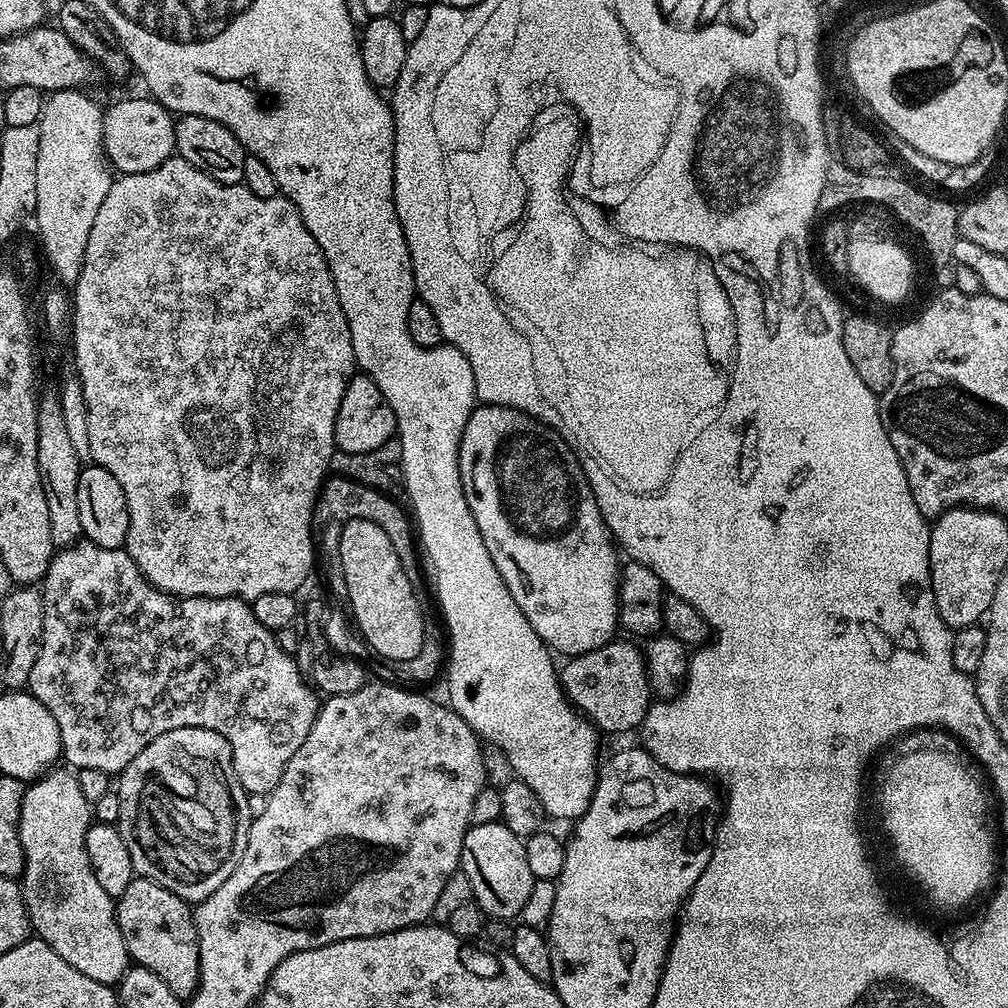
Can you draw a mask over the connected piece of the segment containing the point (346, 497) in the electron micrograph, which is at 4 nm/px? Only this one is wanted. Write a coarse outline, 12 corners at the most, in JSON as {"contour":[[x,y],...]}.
{"contour":[[329,475],[319,515],[328,522],[374,522],[420,584],[418,544],[409,513],[393,497]]}

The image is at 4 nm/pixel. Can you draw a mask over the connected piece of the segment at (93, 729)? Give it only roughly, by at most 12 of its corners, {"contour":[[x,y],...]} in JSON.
{"contour":[[53,555],[31,692],[73,769],[226,738],[267,797],[317,693],[236,596]]}

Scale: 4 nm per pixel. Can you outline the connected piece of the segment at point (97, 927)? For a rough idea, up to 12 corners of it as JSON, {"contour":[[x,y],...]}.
{"contour":[[76,772],[24,790],[31,931],[116,986],[130,957],[86,854]]}

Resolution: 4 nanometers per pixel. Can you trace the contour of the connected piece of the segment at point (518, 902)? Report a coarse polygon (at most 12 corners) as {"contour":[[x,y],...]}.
{"contour":[[472,824],[459,871],[485,917],[519,917],[533,879],[524,840]]}

